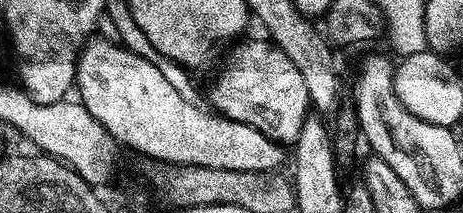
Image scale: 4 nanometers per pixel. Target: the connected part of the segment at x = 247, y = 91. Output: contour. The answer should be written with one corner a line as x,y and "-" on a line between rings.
270,41
242,43
228,57
219,80
212,85
210,106
227,119
252,126
273,142
298,144
307,116
313,111
309,85
305,85
301,69
297,69
297,65
285,57
283,50

